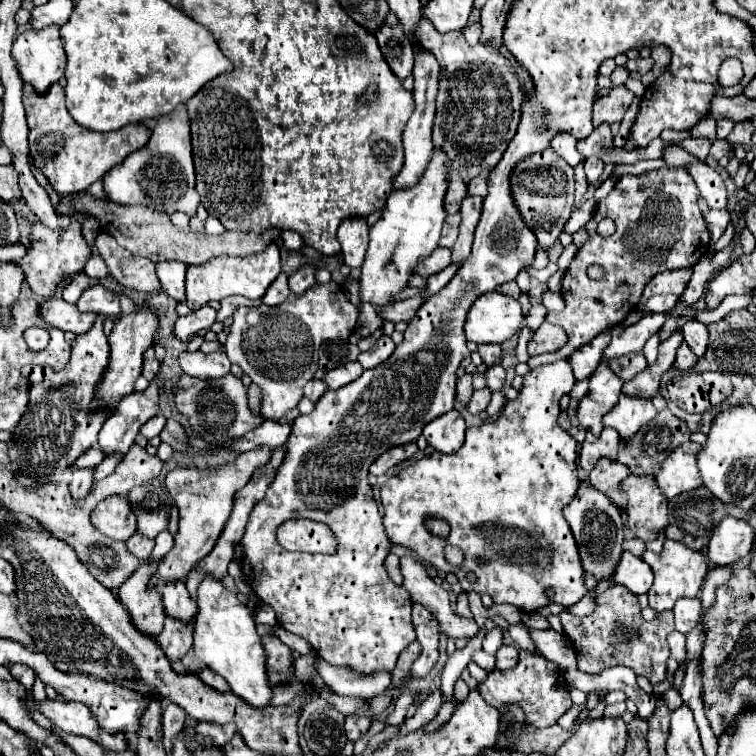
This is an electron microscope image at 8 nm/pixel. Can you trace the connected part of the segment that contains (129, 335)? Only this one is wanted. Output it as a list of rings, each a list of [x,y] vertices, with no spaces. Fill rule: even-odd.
[[[138,305],[136,313],[120,315],[108,341],[110,341],[110,369],[106,371],[106,381],[102,383],[102,397],[116,405],[126,393],[134,391],[134,381],[142,371],[142,353],[154,343],[154,333],[158,329],[158,313],[148,305]]]

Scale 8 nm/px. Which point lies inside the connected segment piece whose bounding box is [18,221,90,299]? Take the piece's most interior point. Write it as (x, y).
(51, 256)

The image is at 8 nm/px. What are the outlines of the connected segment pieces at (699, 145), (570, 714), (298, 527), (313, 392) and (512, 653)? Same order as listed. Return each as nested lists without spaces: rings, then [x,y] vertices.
[[[690,137],[690,139],[684,139],[682,145],[684,145],[684,149],[686,149],[688,153],[692,153],[692,155],[696,155],[698,159],[704,161],[704,159],[708,157],[708,151],[710,151],[710,147],[712,147],[712,141],[710,141],[710,139],[704,139],[704,137],[700,137],[700,139]]]
[[[572,705],[560,719],[558,719],[558,725],[560,727],[564,727],[564,729],[570,729],[572,727],[572,723],[574,723],[574,719],[580,715],[580,711],[584,709],[586,706],[583,705]]]
[[[290,519],[276,531],[276,539],[286,551],[306,553],[334,553],[336,541],[330,529],[310,519]]]
[[[312,379],[306,387],[304,387],[304,395],[310,399],[310,401],[318,401],[326,391],[326,383],[322,379]]]
[[[502,645],[496,653],[496,667],[504,671],[504,669],[514,667],[516,663],[518,663],[518,649],[512,645]]]

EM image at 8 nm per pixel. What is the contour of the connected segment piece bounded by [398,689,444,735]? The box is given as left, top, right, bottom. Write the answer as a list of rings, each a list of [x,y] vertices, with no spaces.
[[[436,689],[436,691],[432,691],[428,697],[426,697],[426,701],[418,707],[418,711],[410,717],[410,719],[406,719],[404,721],[404,725],[400,727],[400,733],[398,735],[406,735],[406,733],[410,733],[410,731],[420,731],[424,725],[428,725],[434,717],[436,717],[436,711],[440,709],[440,705],[442,705],[442,691],[440,689]]]

